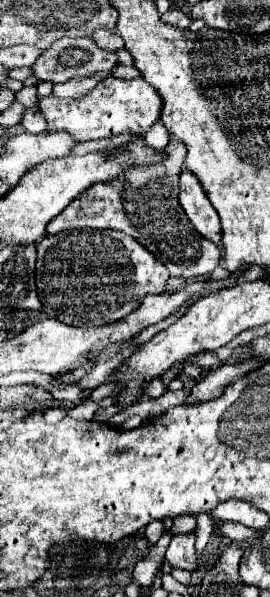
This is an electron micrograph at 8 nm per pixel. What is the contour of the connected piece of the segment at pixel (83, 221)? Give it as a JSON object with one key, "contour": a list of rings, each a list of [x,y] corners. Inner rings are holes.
{"contour":[[[171,140],[165,148],[165,162],[157,166],[141,166],[135,170],[127,170],[113,178],[113,182],[101,182],[79,194],[57,218],[53,218],[47,226],[47,234],[74,230],[78,228],[94,228],[119,230],[139,244],[143,244],[149,252],[153,252],[171,272],[171,278],[195,280],[207,276],[221,260],[221,250],[205,240],[189,222],[179,204],[179,176],[183,172],[185,162],[185,144],[179,140]],[[105,216],[105,222],[93,222],[95,218]]]}

